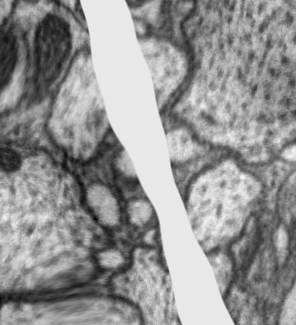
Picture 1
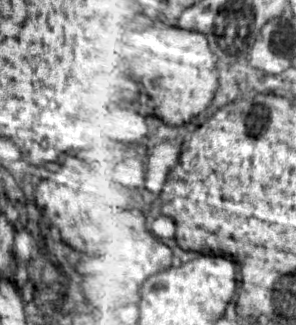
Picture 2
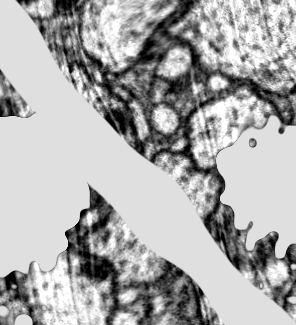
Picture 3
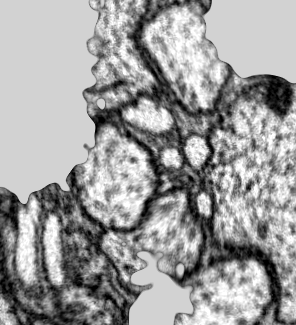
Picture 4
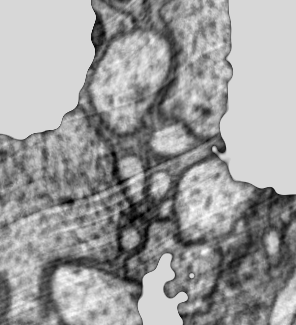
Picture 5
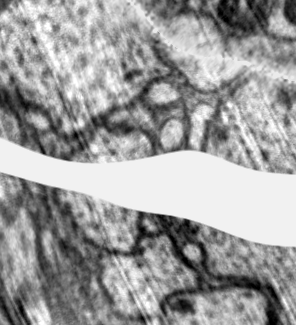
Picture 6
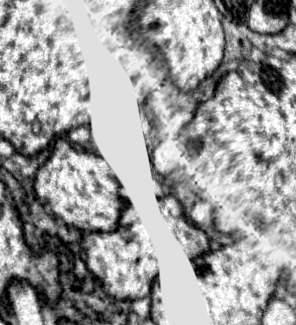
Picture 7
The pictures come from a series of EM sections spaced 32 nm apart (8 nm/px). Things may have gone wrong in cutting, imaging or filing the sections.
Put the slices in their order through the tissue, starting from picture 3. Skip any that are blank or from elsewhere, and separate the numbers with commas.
3, 7, 6, 2, 5, 1, 4

